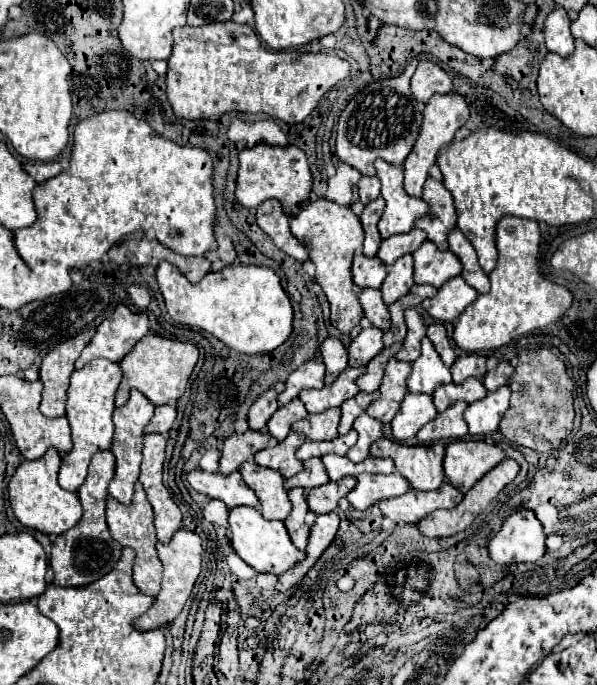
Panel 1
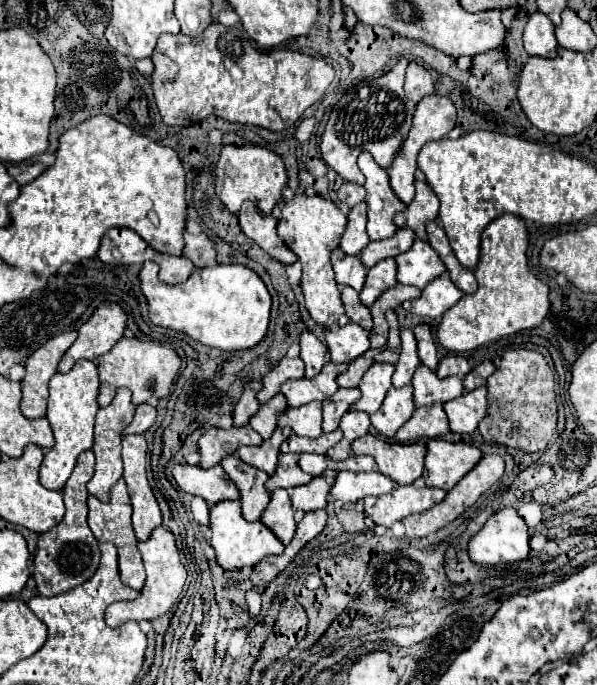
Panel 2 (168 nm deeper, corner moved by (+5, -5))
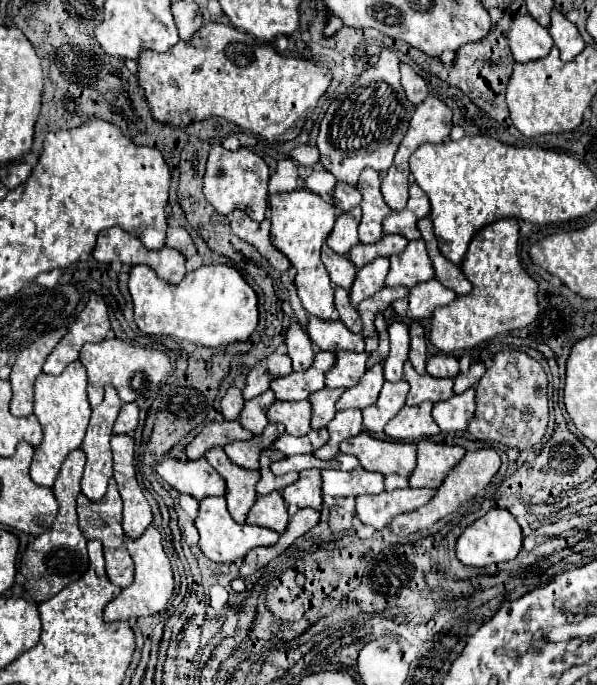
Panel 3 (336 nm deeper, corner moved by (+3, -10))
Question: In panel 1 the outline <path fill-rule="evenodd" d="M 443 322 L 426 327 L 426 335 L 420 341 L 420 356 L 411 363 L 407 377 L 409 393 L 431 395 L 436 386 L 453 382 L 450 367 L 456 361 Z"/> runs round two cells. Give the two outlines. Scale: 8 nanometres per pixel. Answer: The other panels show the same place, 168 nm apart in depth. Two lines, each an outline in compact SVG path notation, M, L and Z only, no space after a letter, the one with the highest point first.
M434 322L426 327L426 337L434 345L436 349L436 354L440 356L440 360L447 365L448 368L452 367L454 361L456 361L457 354L454 353L451 342L449 341L448 335L446 333L445 326L443 322Z
M424 336L420 341L420 356L411 363L407 377L409 393L431 395L436 386L453 382L450 369L436 354L434 345Z

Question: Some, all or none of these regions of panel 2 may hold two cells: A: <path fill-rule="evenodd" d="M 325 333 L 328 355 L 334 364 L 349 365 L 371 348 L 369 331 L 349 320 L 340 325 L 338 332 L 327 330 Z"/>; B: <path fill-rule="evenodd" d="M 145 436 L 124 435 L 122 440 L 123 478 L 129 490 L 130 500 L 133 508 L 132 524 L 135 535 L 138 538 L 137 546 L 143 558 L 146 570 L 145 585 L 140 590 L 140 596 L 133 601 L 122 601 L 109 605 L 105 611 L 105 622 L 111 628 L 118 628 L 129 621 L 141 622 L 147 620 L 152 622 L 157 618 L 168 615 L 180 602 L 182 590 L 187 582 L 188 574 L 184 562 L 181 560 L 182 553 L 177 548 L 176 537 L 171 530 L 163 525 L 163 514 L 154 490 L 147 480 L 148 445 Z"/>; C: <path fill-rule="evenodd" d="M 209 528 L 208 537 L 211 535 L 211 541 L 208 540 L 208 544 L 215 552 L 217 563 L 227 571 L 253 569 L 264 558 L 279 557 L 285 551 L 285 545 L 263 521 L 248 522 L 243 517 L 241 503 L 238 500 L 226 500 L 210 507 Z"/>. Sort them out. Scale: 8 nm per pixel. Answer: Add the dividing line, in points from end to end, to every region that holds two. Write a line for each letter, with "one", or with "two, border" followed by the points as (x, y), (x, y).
A: one
B: two, border (162, 525), (159, 525), (144, 541), (138, 541)
C: one

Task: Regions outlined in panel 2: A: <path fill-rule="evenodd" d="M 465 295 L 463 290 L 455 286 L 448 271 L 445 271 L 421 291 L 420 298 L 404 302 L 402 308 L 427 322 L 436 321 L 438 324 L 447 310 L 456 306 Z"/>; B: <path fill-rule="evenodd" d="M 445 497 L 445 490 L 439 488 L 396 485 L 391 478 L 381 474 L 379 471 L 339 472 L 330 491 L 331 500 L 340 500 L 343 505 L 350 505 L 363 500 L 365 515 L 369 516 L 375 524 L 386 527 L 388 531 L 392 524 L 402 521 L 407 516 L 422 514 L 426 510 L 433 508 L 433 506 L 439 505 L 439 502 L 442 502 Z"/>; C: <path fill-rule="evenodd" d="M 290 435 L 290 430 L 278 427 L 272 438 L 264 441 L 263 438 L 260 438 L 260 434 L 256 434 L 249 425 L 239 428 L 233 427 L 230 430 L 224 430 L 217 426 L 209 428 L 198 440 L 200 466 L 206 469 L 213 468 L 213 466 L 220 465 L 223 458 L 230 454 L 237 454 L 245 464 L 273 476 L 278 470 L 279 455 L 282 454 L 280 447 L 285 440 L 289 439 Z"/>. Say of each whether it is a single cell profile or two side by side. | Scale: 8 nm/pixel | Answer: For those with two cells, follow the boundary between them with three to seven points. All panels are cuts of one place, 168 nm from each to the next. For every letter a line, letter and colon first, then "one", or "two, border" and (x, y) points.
A: one
B: two, border (396, 485), (389, 493), (370, 495), (363, 500)
C: two, border (264, 441), (260, 445), (242, 445), (236, 453)

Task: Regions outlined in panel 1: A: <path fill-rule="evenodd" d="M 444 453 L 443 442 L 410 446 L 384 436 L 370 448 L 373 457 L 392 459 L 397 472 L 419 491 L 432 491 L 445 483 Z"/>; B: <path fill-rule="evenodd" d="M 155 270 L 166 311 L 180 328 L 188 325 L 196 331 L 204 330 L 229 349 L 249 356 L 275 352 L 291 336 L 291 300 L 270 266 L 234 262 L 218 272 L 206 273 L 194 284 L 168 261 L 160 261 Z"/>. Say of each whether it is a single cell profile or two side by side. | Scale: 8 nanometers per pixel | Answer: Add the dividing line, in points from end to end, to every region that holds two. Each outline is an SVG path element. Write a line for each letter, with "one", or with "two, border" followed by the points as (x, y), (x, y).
A: one
B: one

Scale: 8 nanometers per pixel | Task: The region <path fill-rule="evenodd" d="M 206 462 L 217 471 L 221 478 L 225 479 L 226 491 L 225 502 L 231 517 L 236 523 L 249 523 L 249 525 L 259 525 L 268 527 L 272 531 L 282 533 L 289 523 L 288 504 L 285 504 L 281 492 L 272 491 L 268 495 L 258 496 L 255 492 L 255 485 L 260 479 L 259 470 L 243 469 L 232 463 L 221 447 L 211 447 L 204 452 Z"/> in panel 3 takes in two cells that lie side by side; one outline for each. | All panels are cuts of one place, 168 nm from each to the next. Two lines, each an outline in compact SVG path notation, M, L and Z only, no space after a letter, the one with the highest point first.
M211 447L204 452L206 462L225 479L225 502L236 523L246 523L247 512L258 495L255 485L260 479L259 470L243 469L232 463L221 447Z
M272 491L268 495L258 496L247 512L246 523L268 527L281 534L289 523L287 506L281 492Z

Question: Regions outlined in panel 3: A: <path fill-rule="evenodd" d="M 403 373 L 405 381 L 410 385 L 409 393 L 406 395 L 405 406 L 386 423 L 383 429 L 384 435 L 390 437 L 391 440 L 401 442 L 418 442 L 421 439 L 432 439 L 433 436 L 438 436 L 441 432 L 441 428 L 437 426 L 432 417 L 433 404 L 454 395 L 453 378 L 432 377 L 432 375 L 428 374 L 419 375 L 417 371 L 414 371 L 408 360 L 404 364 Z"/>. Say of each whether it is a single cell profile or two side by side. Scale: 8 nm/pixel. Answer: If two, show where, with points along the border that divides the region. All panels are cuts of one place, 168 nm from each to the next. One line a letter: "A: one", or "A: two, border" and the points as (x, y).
A: two, border (434, 403), (431, 400), (425, 399), (416, 404), (405, 405)

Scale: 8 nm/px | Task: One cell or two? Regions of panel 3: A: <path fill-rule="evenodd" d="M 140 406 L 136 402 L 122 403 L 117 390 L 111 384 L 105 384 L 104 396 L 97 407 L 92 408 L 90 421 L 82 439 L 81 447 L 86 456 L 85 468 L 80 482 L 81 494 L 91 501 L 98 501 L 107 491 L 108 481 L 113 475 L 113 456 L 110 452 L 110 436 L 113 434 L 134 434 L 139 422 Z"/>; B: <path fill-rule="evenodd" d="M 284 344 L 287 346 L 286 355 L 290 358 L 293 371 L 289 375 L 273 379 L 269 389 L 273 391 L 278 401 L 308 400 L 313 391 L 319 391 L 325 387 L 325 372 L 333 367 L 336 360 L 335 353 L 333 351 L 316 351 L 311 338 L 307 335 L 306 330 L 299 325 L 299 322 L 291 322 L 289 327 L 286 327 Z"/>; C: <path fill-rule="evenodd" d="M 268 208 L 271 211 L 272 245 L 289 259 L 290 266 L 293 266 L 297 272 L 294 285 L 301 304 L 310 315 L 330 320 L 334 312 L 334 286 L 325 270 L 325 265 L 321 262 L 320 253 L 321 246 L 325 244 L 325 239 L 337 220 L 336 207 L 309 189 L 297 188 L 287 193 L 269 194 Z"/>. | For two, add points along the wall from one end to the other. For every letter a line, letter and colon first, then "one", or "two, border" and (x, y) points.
A: two, border (122, 403), (113, 420), (112, 431), (114, 433)
B: two, border (316, 351), (308, 367), (303, 370), (293, 371)
C: one

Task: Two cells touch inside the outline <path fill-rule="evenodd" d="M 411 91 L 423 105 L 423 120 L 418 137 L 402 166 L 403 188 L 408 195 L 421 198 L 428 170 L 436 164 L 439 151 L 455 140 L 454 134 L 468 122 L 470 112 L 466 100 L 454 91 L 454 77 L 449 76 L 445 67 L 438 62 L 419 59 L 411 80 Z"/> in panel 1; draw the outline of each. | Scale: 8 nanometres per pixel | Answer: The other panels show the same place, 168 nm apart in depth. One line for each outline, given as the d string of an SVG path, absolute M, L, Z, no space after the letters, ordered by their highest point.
M420 58L411 80L411 91L424 105L432 96L453 92L454 77L449 76L442 64Z
M455 91L432 96L423 105L422 126L420 126L418 137L402 166L403 188L408 195L421 198L424 183L428 178L428 170L436 164L436 156L440 150L455 140L454 134L468 122L469 117L470 112L466 100Z

